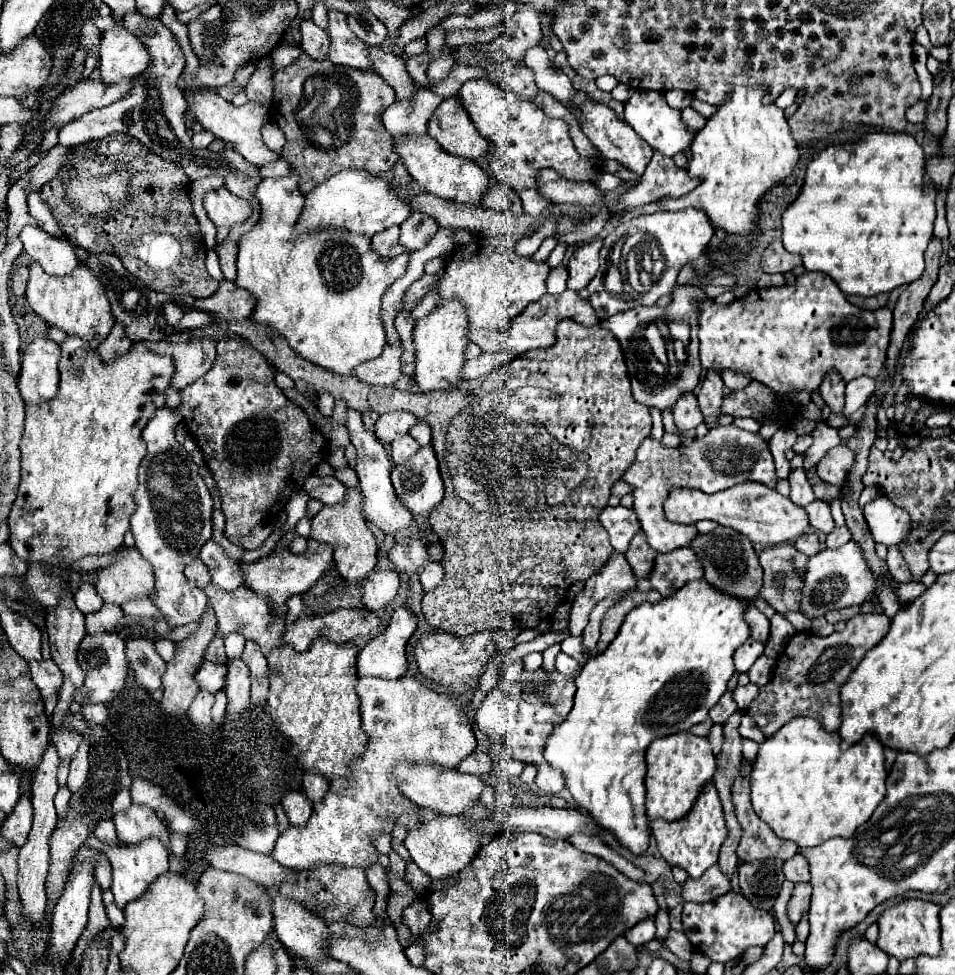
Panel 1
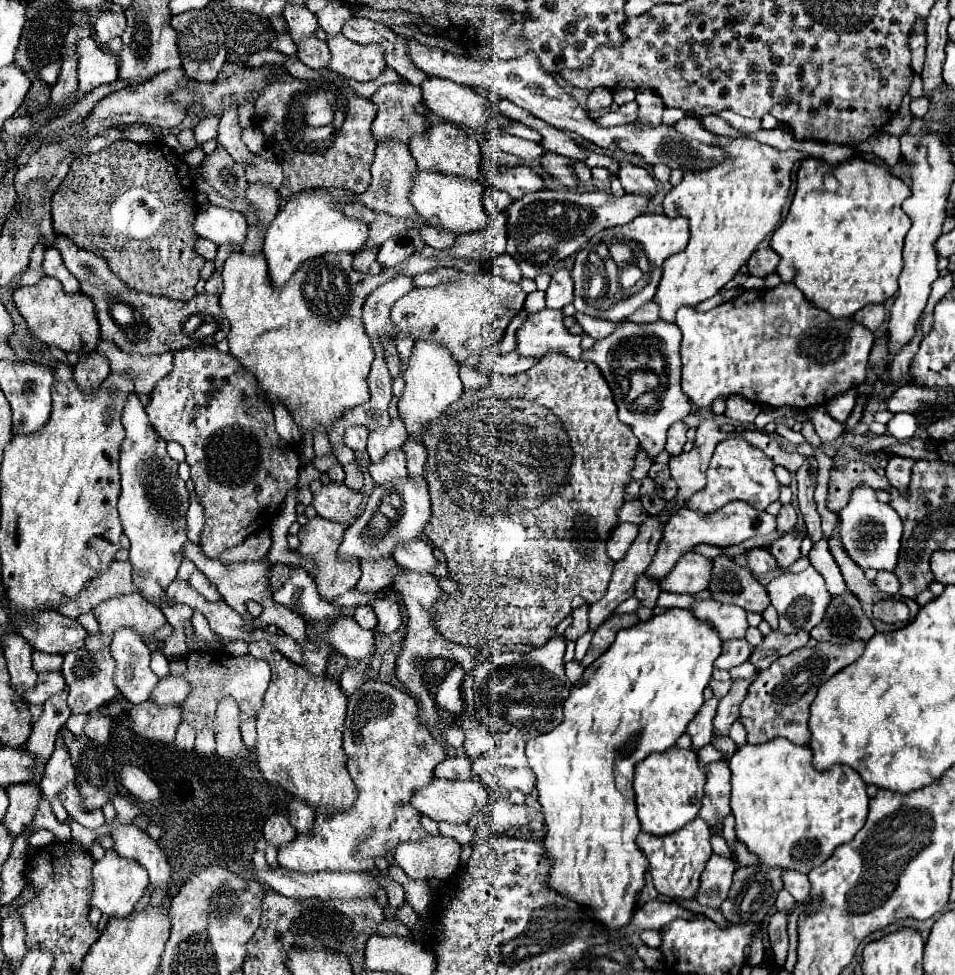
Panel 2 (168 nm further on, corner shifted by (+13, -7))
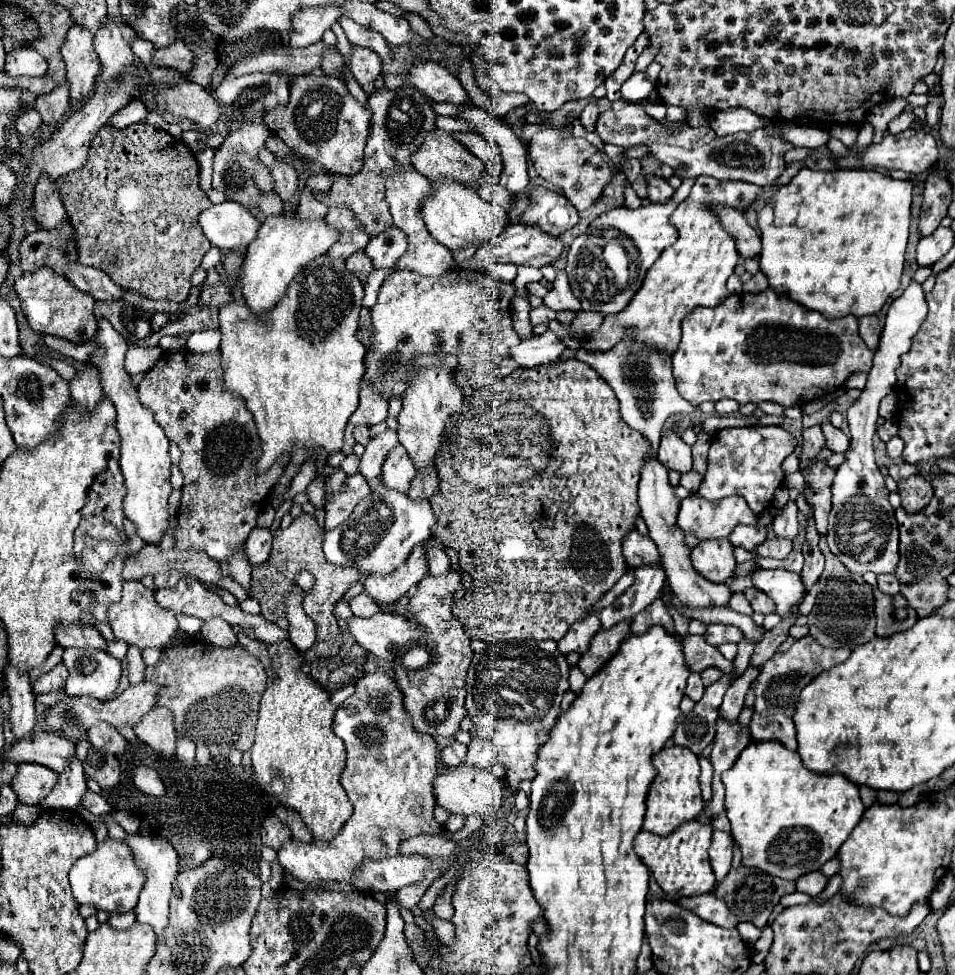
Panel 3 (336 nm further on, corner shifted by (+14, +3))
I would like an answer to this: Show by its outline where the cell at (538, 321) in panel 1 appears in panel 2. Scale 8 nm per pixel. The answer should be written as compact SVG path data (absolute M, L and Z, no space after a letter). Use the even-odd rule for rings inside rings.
M543 309L529 313L515 333L515 353L521 357L541 357L547 351L563 351L565 355L579 359L581 335L573 335L563 325L561 309Z

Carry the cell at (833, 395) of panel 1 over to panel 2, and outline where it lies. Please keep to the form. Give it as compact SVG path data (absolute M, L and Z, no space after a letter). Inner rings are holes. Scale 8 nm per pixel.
M811 407L811 409L805 409L805 413L813 421L815 431L823 443L833 443L843 433L843 425L835 421L831 415L827 415L825 407Z

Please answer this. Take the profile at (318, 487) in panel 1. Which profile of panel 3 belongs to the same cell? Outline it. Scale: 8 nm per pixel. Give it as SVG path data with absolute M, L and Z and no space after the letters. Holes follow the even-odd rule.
M360 473L346 477L342 489L324 507L324 511L326 511L326 529L334 529L340 523L344 523L350 517L350 513L354 511L354 507L364 497L368 497L370 493L372 493L370 485Z

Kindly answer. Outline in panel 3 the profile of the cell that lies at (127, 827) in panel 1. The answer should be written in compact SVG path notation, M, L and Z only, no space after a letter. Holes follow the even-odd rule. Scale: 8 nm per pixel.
M128 835L126 839L128 847L134 851L136 855L136 863L144 869L146 873L146 885L140 893L140 901L136 905L136 919L140 923L148 923L152 925L154 933L156 933L156 941L162 941L162 931L168 925L168 903L170 903L170 895L172 895L172 883L178 875L178 853L174 851L174 847L162 839L162 837L142 837L142 835Z

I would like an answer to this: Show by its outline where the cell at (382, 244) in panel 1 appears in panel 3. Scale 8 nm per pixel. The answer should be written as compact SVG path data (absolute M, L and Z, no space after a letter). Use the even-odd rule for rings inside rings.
M358 251L350 259L346 259L346 269L350 273L354 273L362 283L366 283L366 277L372 271L372 263L370 263L370 259L366 259L366 255L362 251Z

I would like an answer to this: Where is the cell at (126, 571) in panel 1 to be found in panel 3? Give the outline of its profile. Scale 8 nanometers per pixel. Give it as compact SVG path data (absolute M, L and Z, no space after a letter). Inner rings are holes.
M124 581L122 599L110 605L108 611L108 621L116 639L126 641L128 645L136 645L138 649L146 649L146 647L164 649L166 645L170 645L170 641L178 633L178 621L176 615L170 615L170 611L162 611L162 607L154 603L154 594L152 589L144 587L140 581Z

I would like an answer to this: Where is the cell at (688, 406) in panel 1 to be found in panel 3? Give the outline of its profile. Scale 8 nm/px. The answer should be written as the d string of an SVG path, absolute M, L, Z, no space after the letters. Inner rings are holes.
M668 429L666 435L662 437L660 449L658 449L658 461L666 469L678 471L680 475L684 475L692 469L690 447L680 439L680 435L674 429Z

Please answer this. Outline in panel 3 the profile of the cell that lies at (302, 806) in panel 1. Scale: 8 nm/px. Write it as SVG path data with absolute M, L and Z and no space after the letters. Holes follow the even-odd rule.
M274 815L266 817L266 821L262 823L262 831L260 831L260 837L262 837L262 843L266 847L272 847L272 849L280 849L284 843L288 843L292 839L290 835L290 829L282 827L282 823L278 823L278 819L274 819Z

